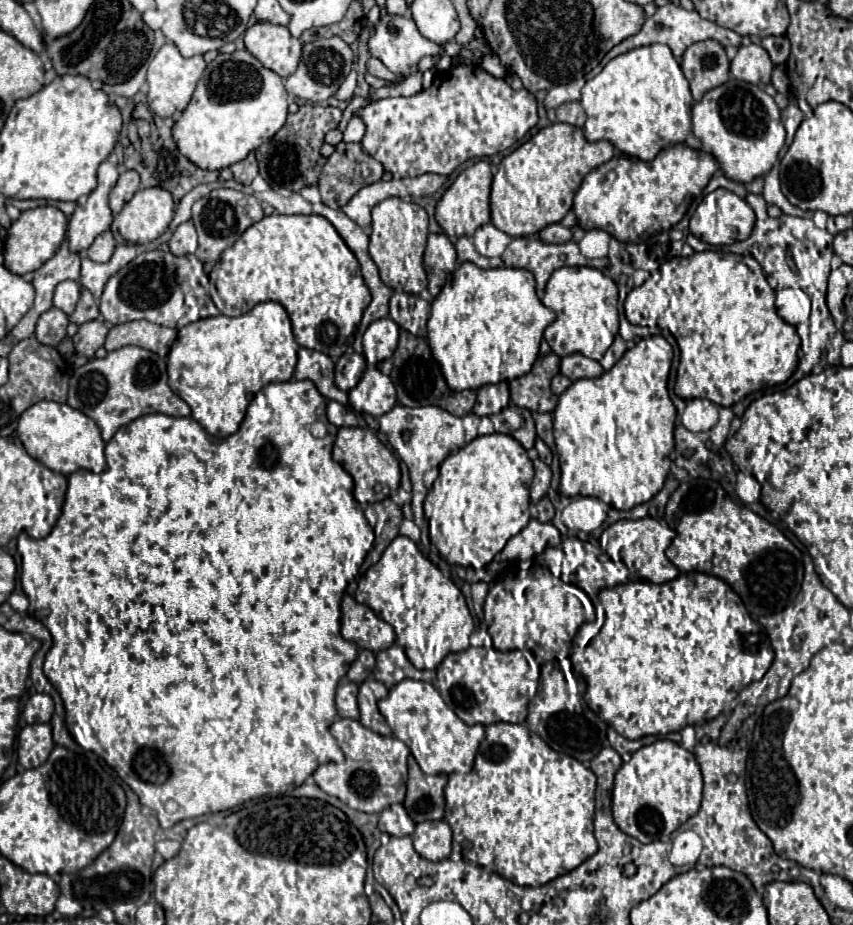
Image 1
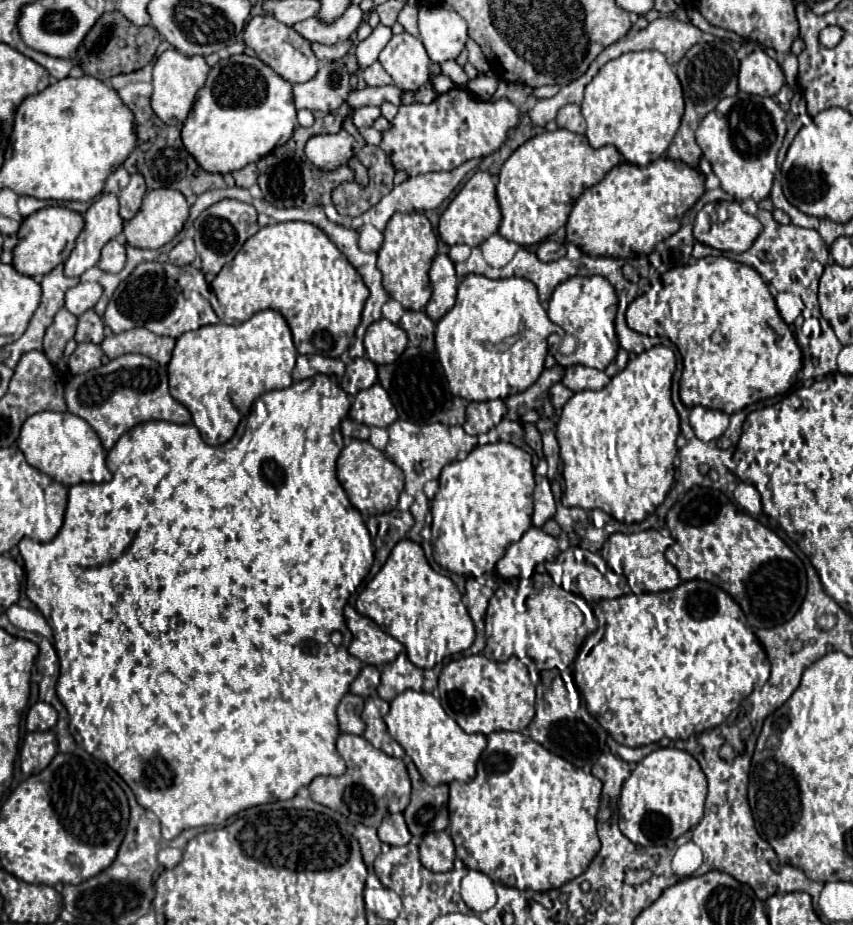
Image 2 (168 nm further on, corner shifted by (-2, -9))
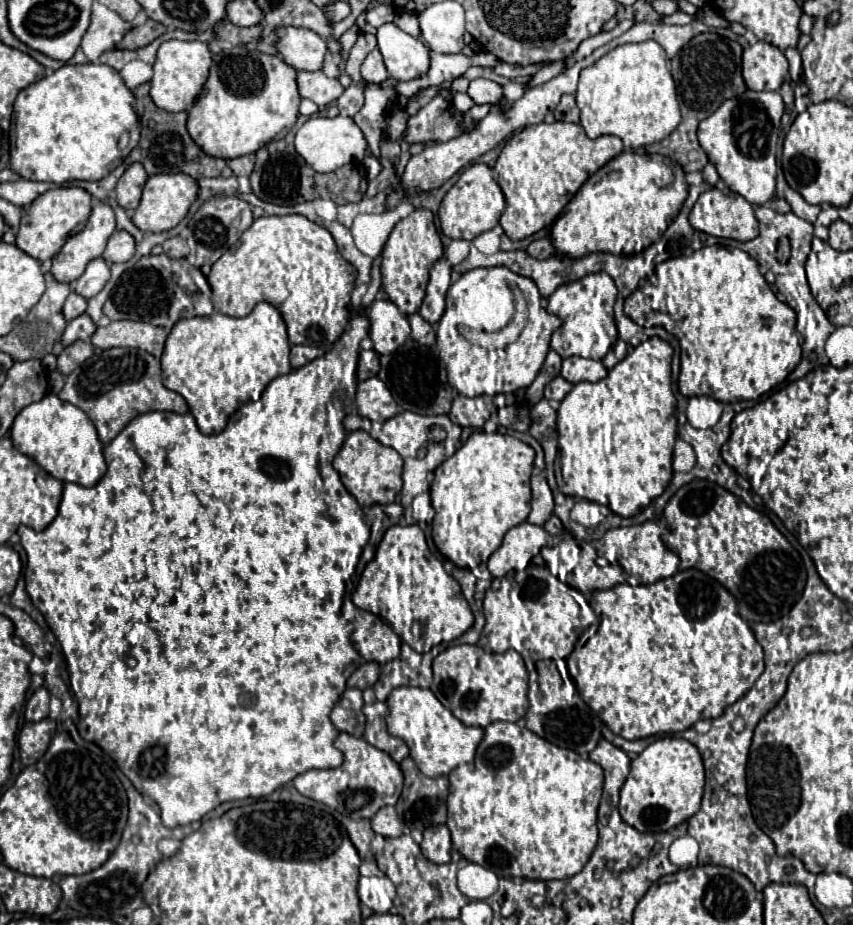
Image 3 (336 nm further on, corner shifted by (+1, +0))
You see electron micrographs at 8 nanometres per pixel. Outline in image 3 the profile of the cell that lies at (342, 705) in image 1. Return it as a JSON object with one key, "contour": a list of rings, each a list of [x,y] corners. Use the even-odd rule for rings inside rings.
{"contour":[[[347,688],[331,712],[331,722],[339,732],[361,738],[365,732],[365,716],[361,712],[363,698],[359,688]]]}

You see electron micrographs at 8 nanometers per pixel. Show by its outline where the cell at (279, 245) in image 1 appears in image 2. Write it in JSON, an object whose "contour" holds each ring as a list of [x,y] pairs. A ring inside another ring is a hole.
{"contour":[[[286,221],[262,227],[242,245],[238,255],[226,263],[210,283],[209,301],[220,321],[226,325],[240,325],[264,309],[280,311],[292,329],[294,345],[300,355],[324,355],[336,359],[348,351],[352,337],[362,323],[362,311],[368,297],[370,291],[360,273],[320,227],[302,221]]]}

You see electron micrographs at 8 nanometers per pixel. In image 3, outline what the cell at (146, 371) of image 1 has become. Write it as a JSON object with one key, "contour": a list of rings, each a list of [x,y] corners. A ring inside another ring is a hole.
{"contour":[[[109,348],[97,352],[85,364],[75,368],[63,390],[57,394],[61,400],[81,408],[95,424],[99,440],[109,444],[121,428],[135,416],[151,410],[169,410],[177,414],[187,414],[189,406],[185,398],[173,390],[167,390],[161,382],[161,366],[155,356],[141,352],[137,348]]]}

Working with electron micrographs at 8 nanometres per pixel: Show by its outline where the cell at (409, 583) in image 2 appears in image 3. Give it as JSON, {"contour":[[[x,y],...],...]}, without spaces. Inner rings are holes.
{"contour":[[[395,524],[383,534],[373,560],[361,574],[353,604],[387,620],[415,652],[429,652],[439,642],[451,642],[473,626],[473,612],[459,582],[431,554],[417,524]]]}

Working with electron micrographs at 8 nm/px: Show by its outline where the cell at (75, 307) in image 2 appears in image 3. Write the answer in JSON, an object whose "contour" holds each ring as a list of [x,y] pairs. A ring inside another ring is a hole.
{"contour":[[[93,258],[87,264],[83,276],[79,280],[75,280],[75,292],[79,292],[81,296],[85,296],[89,300],[101,292],[101,288],[109,280],[109,276],[111,276],[109,264],[103,258]]]}

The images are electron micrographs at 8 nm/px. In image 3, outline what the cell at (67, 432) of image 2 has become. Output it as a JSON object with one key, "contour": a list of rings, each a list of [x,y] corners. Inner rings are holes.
{"contour":[[[47,394],[43,400],[23,408],[11,426],[13,446],[25,456],[33,458],[43,470],[61,482],[75,482],[81,486],[95,486],[105,474],[103,444],[89,416],[77,406]]]}

